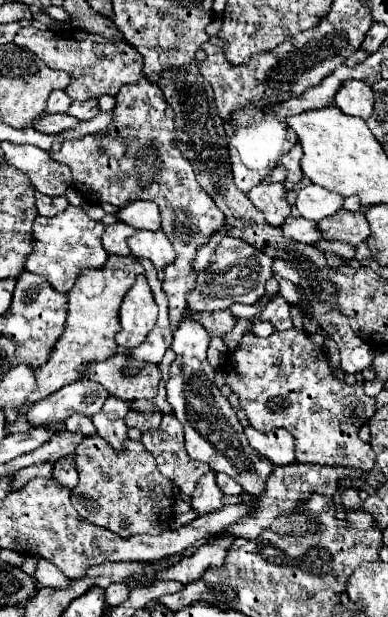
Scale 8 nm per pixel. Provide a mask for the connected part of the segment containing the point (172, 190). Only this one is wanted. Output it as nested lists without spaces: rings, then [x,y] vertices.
[[[147,78],[125,84],[117,94],[113,122],[105,132],[65,140],[61,150],[49,152],[49,156],[71,168],[73,188],[77,188],[89,204],[109,202],[121,208],[129,204],[129,198],[139,198],[159,206],[163,232],[177,252],[175,262],[163,270],[163,292],[169,300],[171,330],[177,330],[187,308],[187,296],[195,288],[195,276],[189,274],[193,254],[225,220],[213,198],[209,198],[209,194],[197,184],[185,154],[175,146],[173,110],[165,104],[161,90]]]

